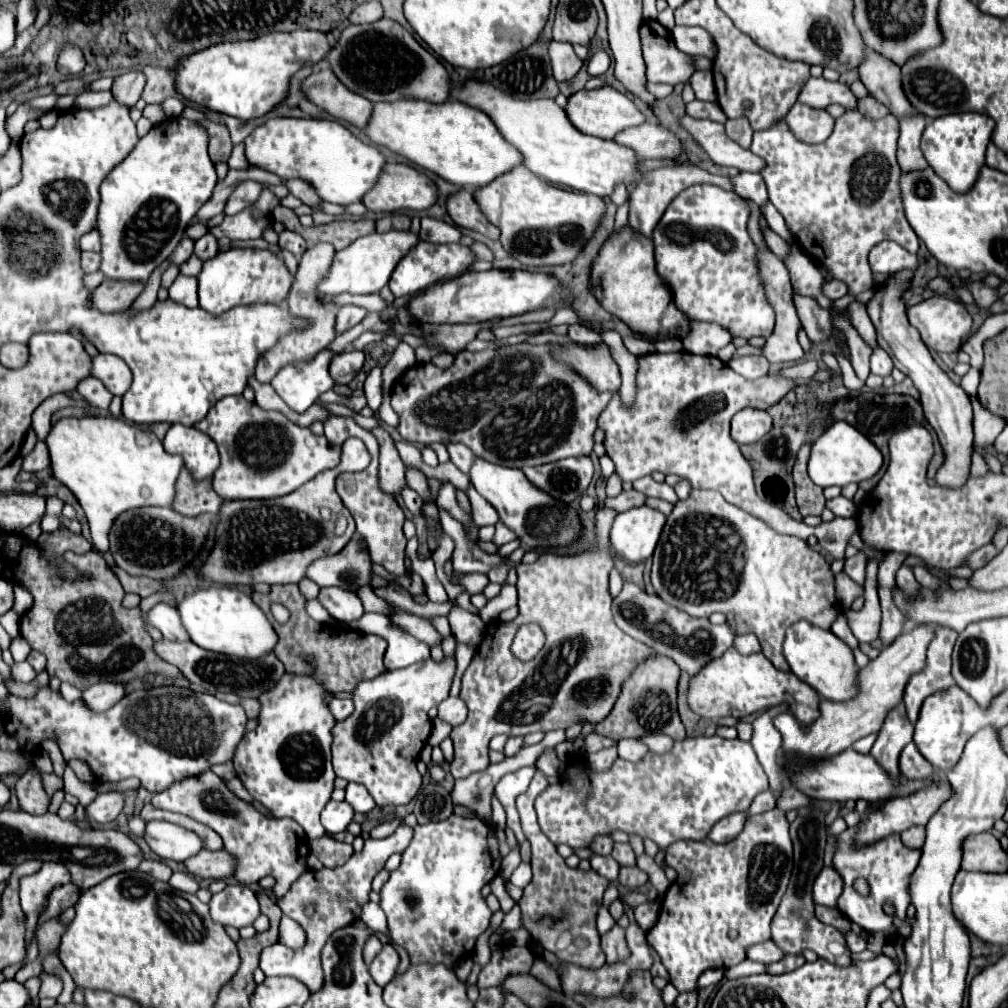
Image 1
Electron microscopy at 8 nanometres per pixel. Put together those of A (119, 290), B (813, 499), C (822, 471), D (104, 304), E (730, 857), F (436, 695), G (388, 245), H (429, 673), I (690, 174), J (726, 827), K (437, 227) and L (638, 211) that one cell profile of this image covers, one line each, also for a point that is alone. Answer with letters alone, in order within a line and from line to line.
A D
B
C
E
F H
G
I L
J
K

